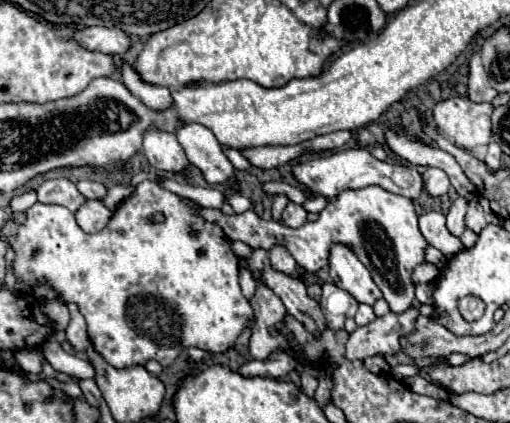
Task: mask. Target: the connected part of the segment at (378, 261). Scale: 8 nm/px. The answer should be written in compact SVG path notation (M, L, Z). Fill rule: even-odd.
M381 186L345 190L335 198L335 202L327 204L327 208L319 214L319 220L307 222L301 228L289 228L277 220L265 222L253 210L227 216L215 208L197 208L197 214L207 222L217 224L229 240L241 240L251 248L269 250L275 244L285 246L297 264L307 272L317 272L329 262L327 256L333 244L345 244L367 266L391 312L403 314L415 300L415 282L411 280L411 274L419 264L425 262L425 250L429 244L419 230L413 200L391 194Z

